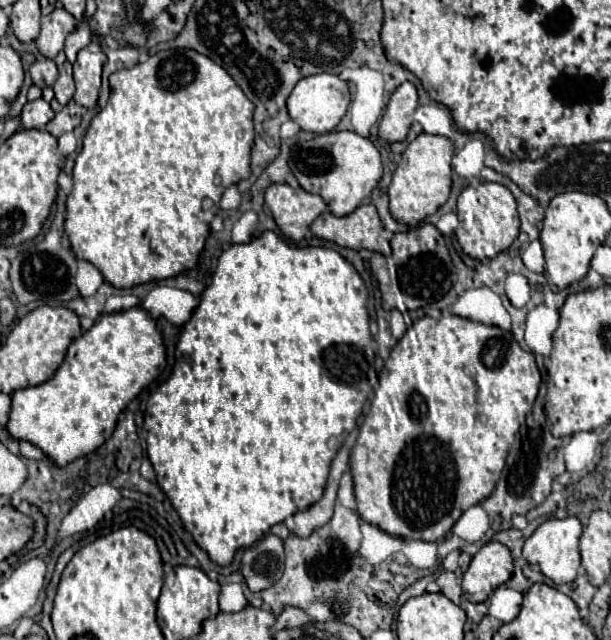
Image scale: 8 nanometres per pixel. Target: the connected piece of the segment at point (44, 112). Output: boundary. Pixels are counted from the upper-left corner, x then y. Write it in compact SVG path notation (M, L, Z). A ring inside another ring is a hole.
M38 98L24 106L20 118L24 128L44 128L54 118L54 110L44 98Z

